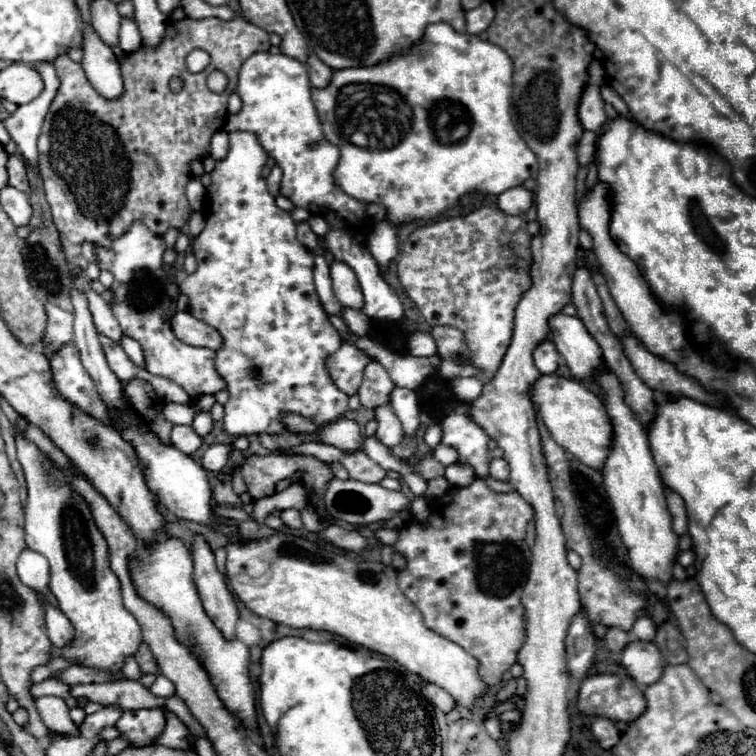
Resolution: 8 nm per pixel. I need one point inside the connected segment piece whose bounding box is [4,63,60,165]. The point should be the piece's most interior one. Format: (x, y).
(24, 126)

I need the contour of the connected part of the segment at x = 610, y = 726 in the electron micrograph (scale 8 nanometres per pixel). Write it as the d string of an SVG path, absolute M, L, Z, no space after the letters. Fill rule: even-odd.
M592 717L592 735L598 741L598 745L602 749L612 749L618 739L620 739L620 731L616 727L616 723L612 719L604 719L604 717Z

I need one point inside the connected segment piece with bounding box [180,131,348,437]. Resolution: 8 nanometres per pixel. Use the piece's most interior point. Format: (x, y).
(254, 283)

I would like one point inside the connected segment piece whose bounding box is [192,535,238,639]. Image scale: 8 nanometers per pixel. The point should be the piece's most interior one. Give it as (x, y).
(218, 602)

